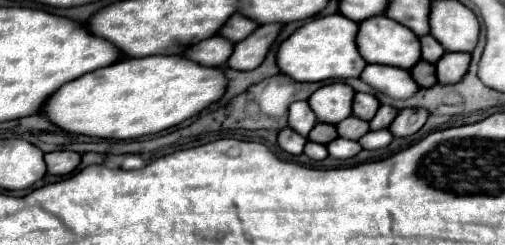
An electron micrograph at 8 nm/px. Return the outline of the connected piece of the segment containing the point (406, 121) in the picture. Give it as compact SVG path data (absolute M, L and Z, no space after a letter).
M405 108L391 122L389 130L393 136L411 136L427 122L427 116L429 112L423 108Z

